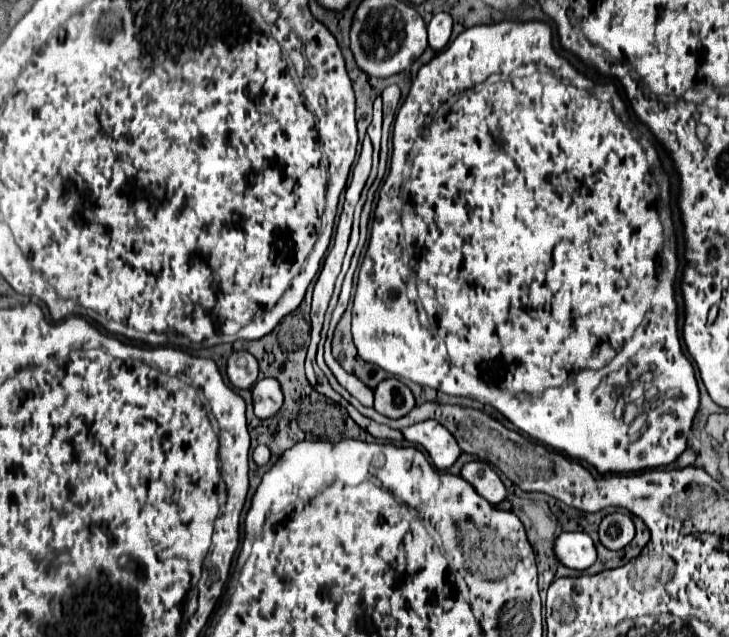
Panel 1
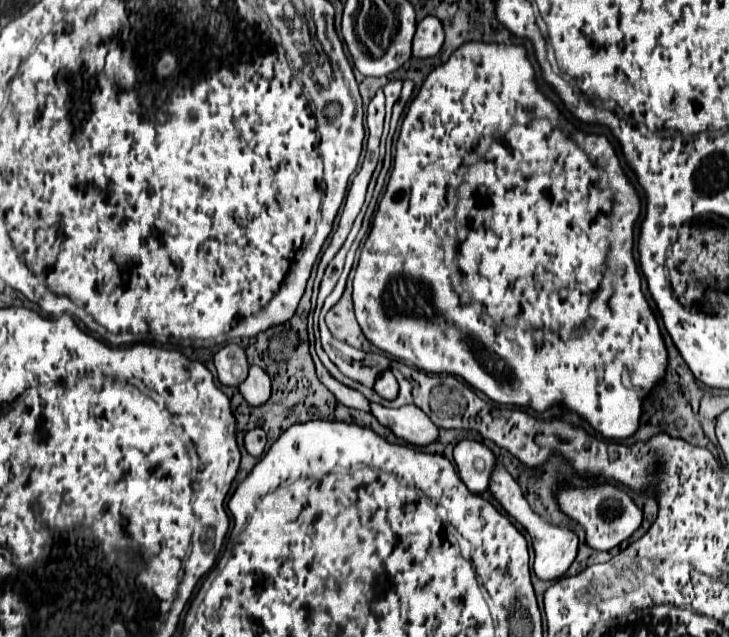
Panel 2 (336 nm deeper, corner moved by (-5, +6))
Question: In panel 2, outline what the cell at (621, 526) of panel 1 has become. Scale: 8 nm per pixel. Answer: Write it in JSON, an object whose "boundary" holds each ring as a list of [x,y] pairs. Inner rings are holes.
{"boundary":[[[598,485],[588,489],[570,489],[562,487],[558,491],[558,503],[562,511],[576,519],[586,529],[586,543],[598,551],[608,551],[622,541],[626,541],[642,523],[642,509],[620,489],[612,485]]]}

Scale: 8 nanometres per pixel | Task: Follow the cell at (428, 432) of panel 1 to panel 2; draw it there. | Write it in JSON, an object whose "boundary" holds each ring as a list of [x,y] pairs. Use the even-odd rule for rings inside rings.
{"boundary":[[[370,403],[370,407],[372,407],[372,415],[384,427],[388,427],[396,437],[412,445],[420,445],[420,447],[426,447],[438,441],[440,429],[432,423],[432,419],[426,413],[422,413],[422,409],[414,405],[404,405],[400,409],[388,409],[378,403]]]}

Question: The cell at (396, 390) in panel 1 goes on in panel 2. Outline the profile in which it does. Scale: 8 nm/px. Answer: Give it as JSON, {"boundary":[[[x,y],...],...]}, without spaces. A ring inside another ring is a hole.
{"boundary":[[[384,371],[384,373],[376,379],[374,391],[376,391],[380,397],[388,399],[388,401],[392,401],[392,399],[398,397],[398,381],[394,379],[392,371]]]}

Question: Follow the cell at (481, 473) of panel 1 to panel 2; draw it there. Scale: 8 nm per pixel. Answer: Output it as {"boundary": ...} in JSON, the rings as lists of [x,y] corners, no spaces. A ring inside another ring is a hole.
{"boundary":[[[460,441],[454,447],[454,461],[460,479],[472,493],[484,493],[496,467],[496,455],[478,441]]]}

